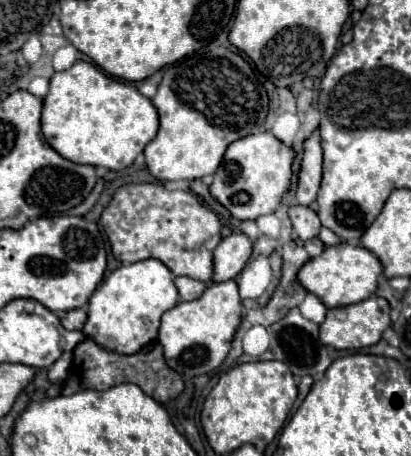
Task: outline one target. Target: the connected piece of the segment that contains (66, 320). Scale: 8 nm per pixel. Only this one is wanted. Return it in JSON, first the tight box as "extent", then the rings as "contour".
{"extent":[57,308,87,330],"contour":[[[77,308],[77,310],[69,310],[69,312],[57,312],[63,328],[67,330],[81,330],[87,322],[87,308]]]}

